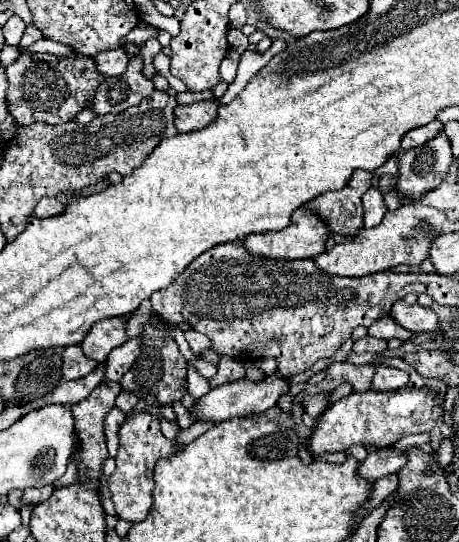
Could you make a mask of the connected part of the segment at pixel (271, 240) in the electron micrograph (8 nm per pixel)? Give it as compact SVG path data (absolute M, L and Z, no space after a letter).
M305 207L297 209L293 213L291 225L283 231L273 231L273 233L251 233L249 237L245 237L245 247L247 251L251 251L253 255L261 255L261 257L271 257L271 259L313 259L319 253L325 251L325 243L329 239L329 229L327 225L321 221L321 217Z

